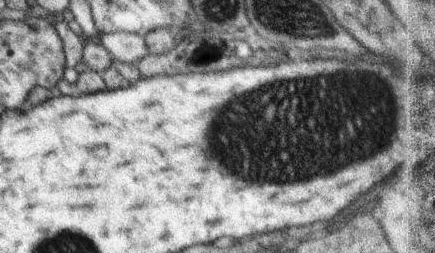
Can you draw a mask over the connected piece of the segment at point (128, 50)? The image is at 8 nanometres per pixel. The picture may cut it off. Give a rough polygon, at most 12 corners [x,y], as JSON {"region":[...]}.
{"region":[[131,32],[100,34],[114,61],[137,64],[147,58],[144,38]]}

